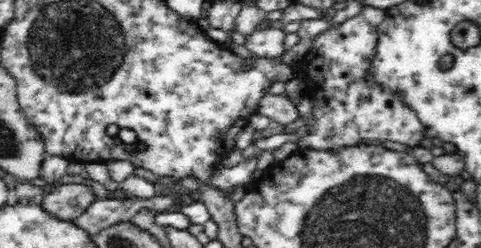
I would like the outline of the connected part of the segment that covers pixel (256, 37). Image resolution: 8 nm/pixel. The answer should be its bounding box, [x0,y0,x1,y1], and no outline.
[244,26,285,59]

